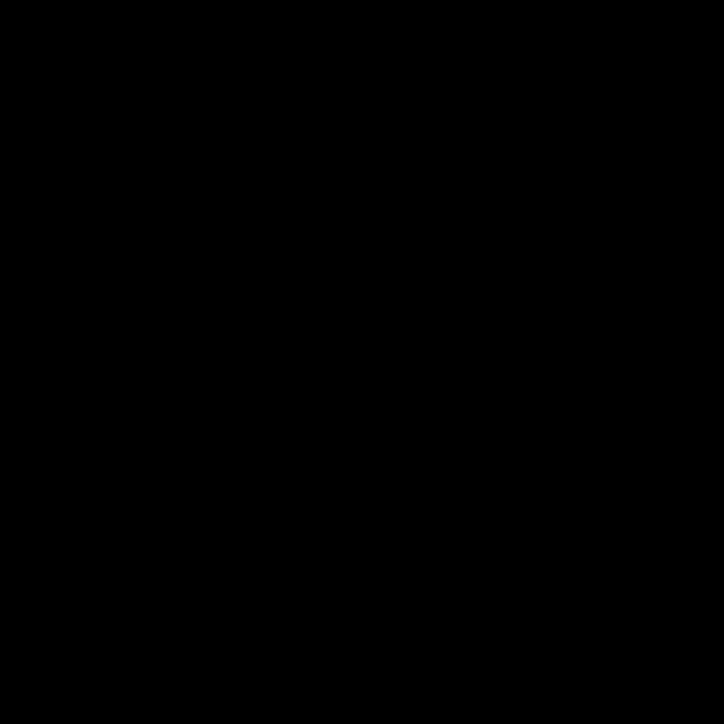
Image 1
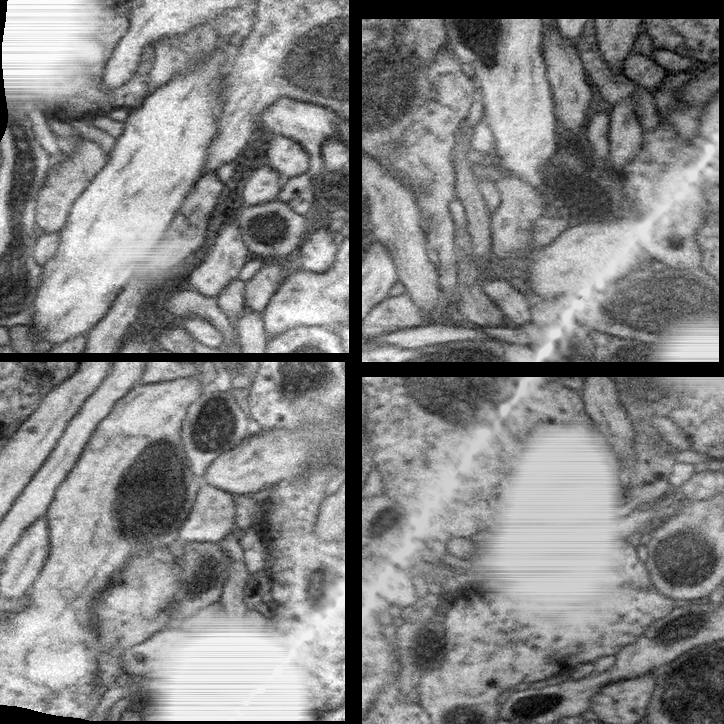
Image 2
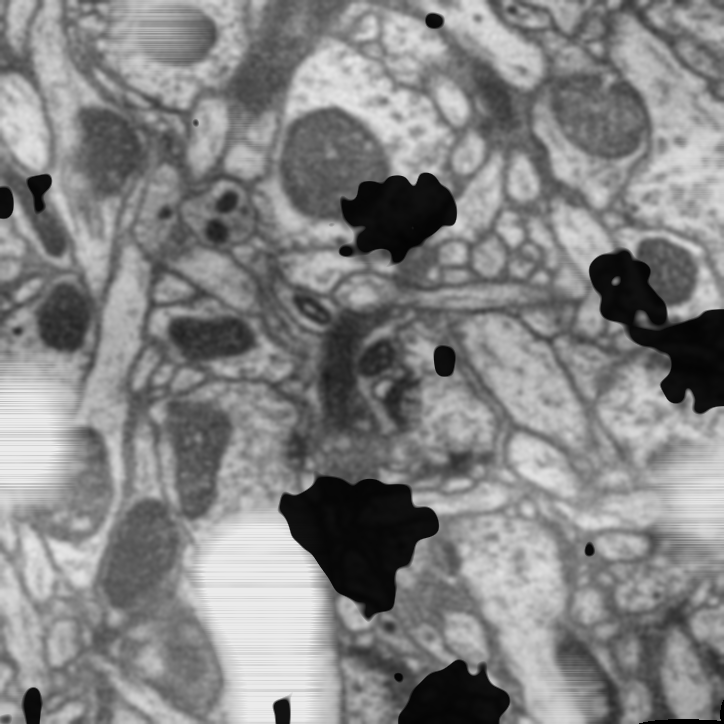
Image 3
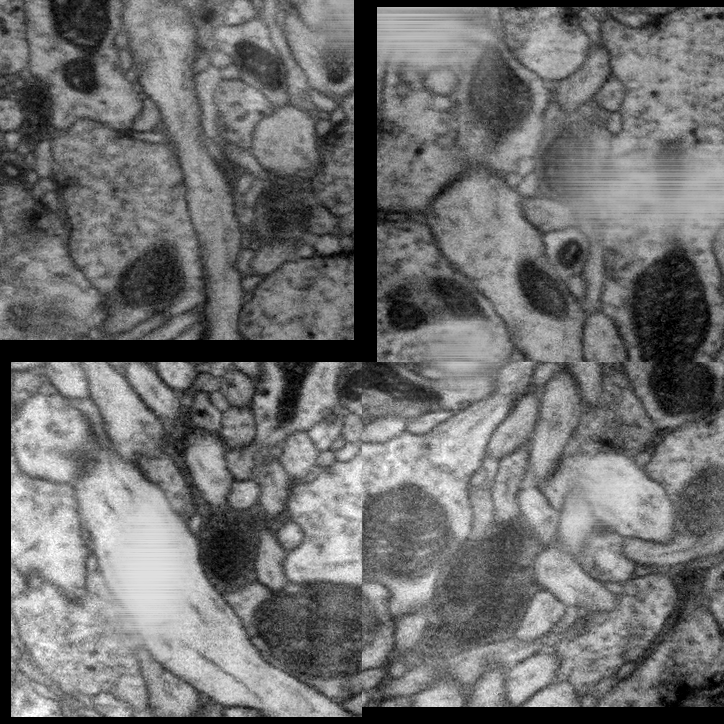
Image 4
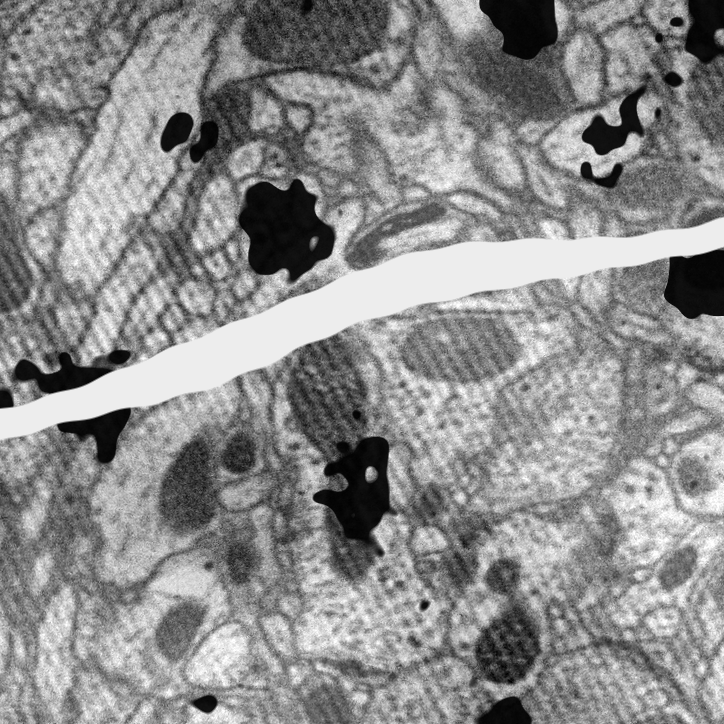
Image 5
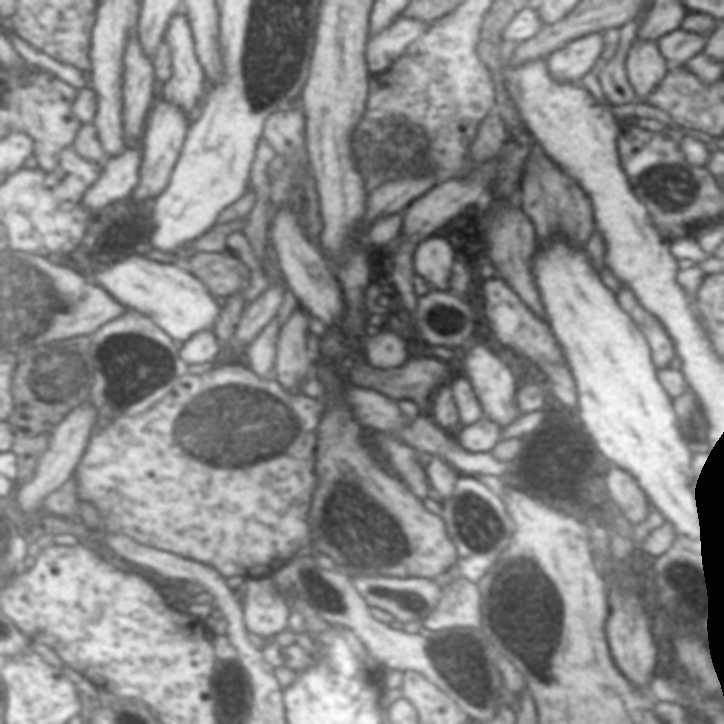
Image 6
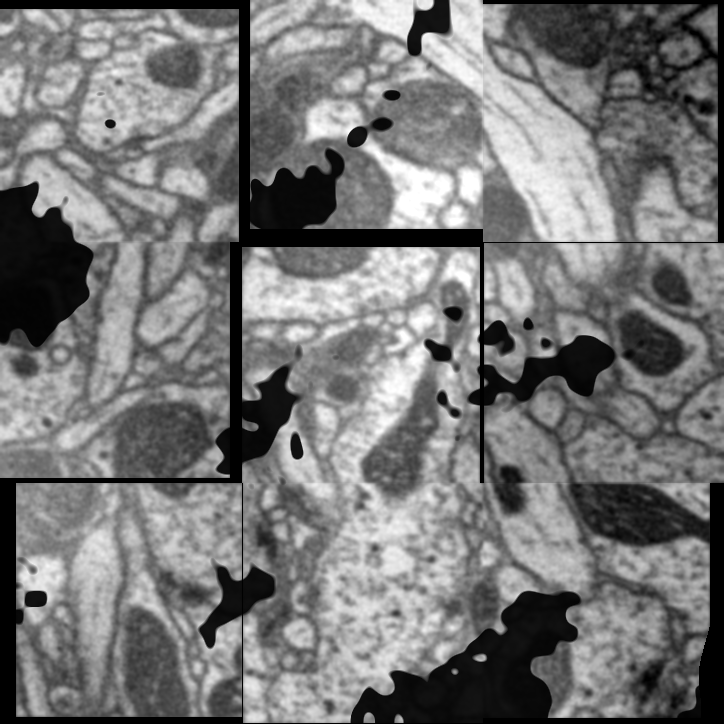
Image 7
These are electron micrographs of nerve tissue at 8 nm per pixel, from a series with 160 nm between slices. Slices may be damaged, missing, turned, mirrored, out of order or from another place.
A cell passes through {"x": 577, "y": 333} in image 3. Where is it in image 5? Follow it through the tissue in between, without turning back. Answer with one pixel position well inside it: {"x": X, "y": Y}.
{"x": 194, "y": 295}

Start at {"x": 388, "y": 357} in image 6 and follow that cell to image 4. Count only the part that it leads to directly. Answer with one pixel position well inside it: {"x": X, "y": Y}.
{"x": 298, "y": 455}

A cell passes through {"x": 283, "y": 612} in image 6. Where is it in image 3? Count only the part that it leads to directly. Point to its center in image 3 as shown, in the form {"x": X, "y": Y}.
{"x": 354, "y": 613}

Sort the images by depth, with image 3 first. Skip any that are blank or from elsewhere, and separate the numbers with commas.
3, 7, 4, 5, 2, 6

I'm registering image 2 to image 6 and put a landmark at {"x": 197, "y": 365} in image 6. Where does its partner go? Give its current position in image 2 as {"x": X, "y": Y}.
{"x": 518, "y": 335}

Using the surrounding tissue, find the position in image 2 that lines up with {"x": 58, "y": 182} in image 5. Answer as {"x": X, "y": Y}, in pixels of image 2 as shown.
{"x": 75, "y": 185}

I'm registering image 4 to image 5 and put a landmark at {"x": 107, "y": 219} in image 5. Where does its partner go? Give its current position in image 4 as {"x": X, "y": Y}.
{"x": 98, "y": 446}

